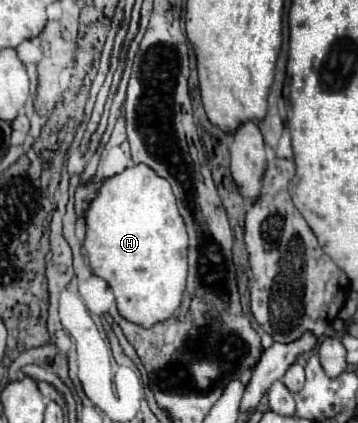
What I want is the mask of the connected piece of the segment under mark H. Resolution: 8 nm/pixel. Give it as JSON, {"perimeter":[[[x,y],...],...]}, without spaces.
{"perimeter":[[[142,163],[128,167],[102,185],[98,199],[90,203],[86,217],[88,225],[84,249],[90,257],[90,267],[98,277],[108,281],[120,315],[142,327],[152,327],[154,323],[168,319],[182,303],[188,273],[188,235],[178,213],[170,183]]]}

